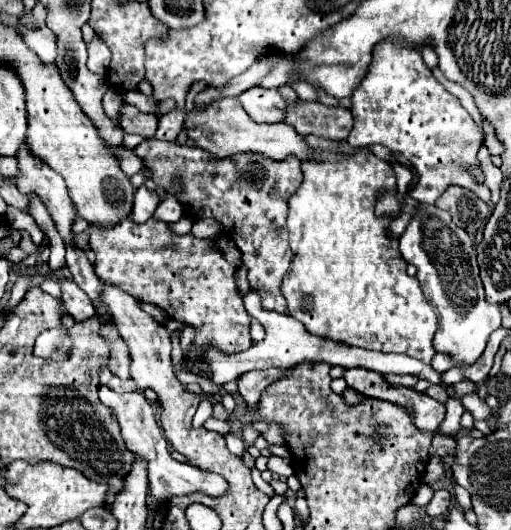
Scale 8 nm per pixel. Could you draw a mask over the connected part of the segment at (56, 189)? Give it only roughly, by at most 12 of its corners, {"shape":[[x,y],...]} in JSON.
{"shape":[[26,146],[18,190],[46,204],[66,248],[76,220],[66,184]]}

